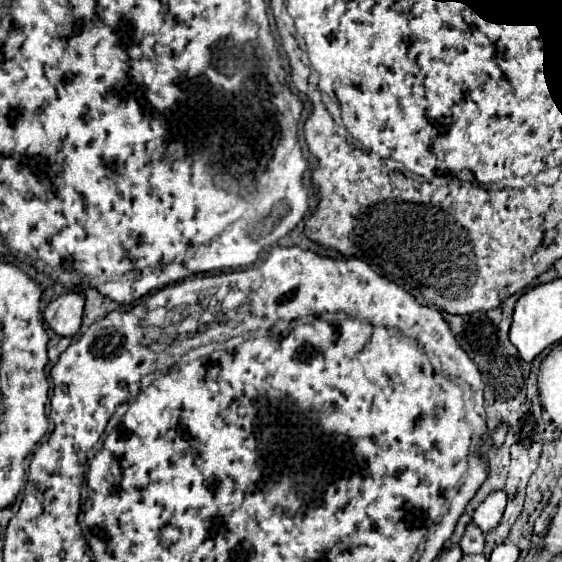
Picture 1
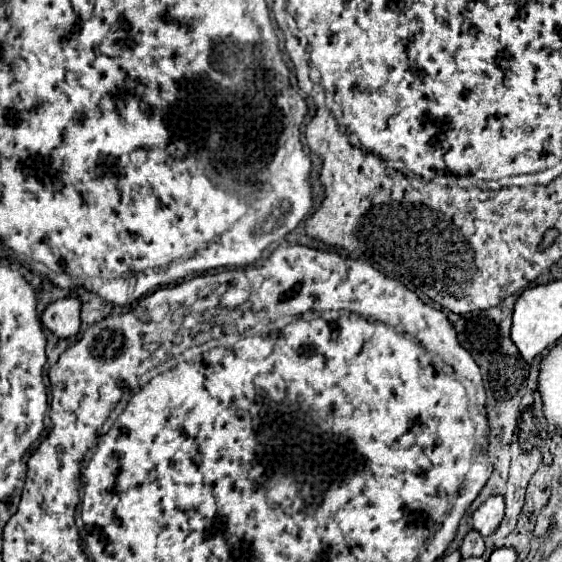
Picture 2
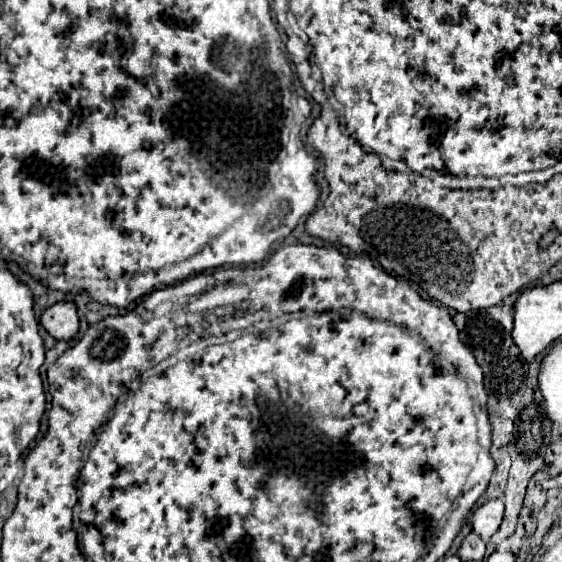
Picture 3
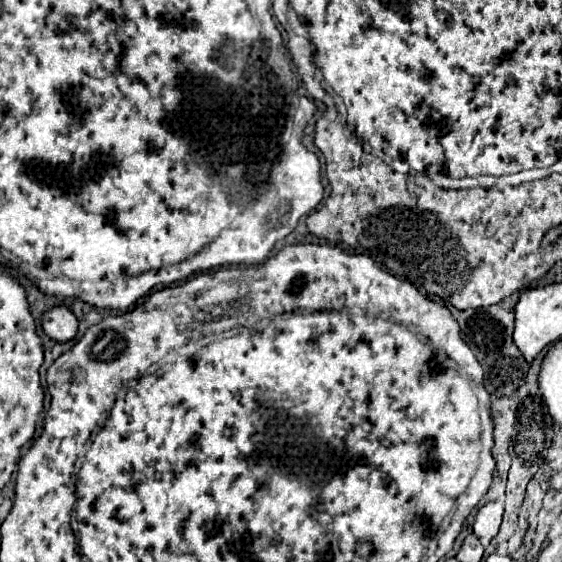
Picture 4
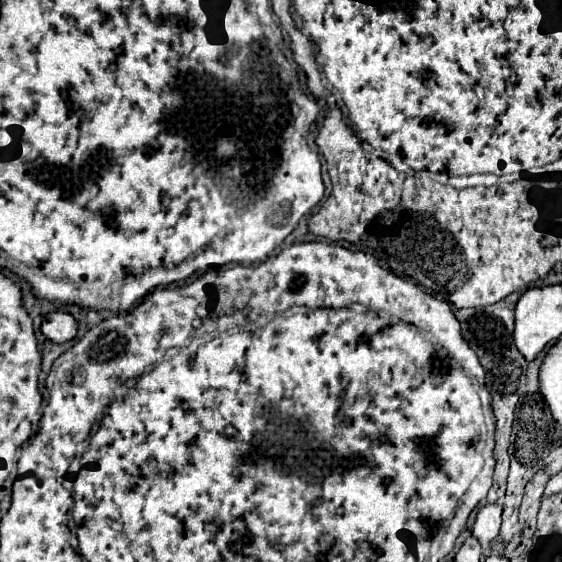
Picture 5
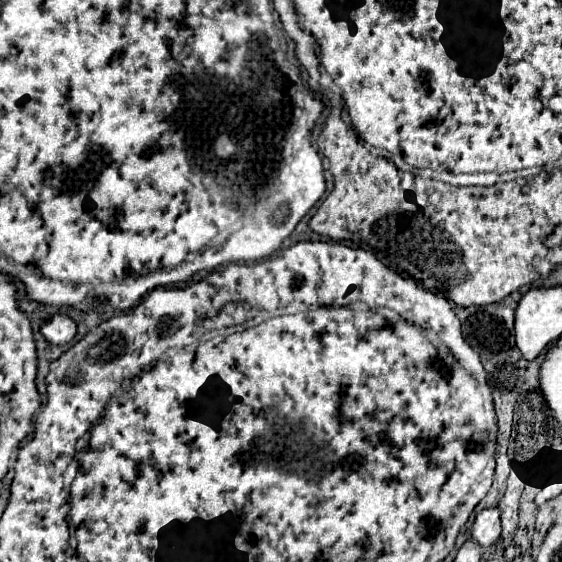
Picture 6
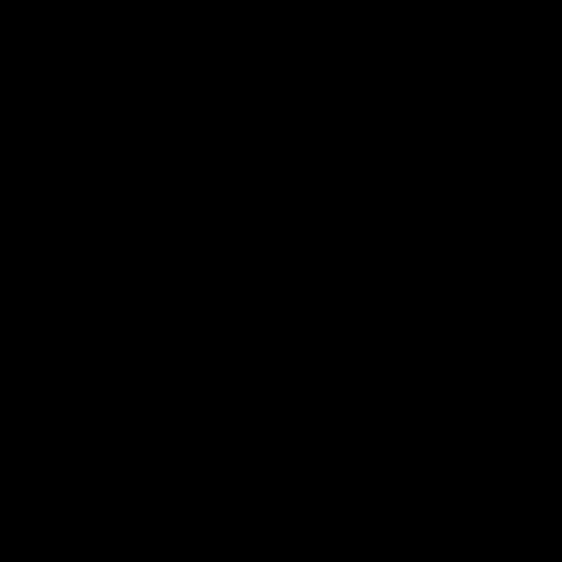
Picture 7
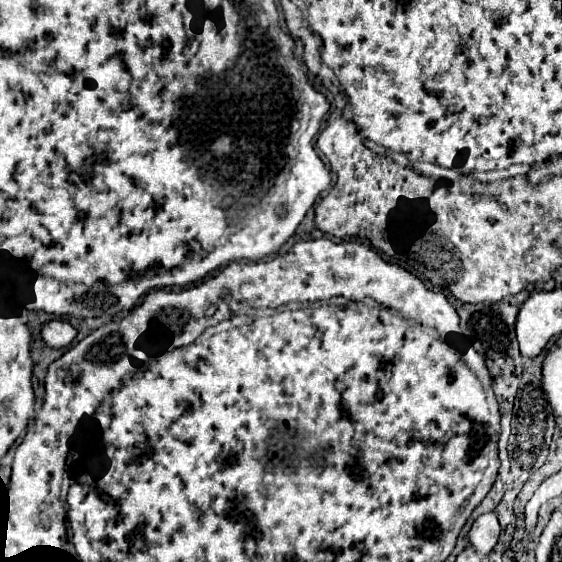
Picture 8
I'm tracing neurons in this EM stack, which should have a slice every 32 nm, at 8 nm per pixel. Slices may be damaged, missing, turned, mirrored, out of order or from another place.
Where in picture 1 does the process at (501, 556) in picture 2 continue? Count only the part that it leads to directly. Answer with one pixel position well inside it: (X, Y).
(504, 556)

